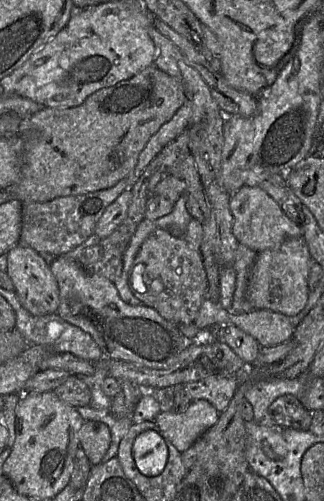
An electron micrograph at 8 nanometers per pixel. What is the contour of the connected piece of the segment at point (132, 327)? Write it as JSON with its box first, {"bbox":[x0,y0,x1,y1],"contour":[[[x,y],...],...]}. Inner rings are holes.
{"bbox":[50,257,194,369],"contour":[[[57,257],[50,267],[59,288],[57,314],[90,334],[103,357],[166,369],[175,365],[182,352],[194,343],[194,340],[180,332],[176,324],[164,319],[155,309],[143,303],[132,306],[124,302],[114,282],[88,273],[77,260]]]}

